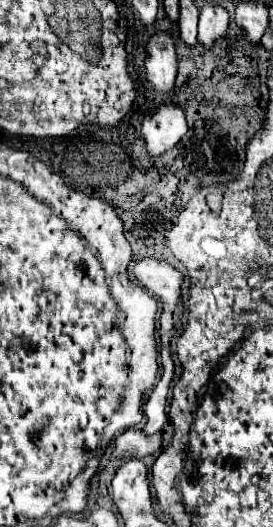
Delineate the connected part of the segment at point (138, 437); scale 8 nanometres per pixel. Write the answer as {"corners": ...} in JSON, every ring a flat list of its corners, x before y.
{"corners":[[128,428,116,438,116,448,110,456,110,462,114,462,116,458,122,458,124,454,126,458,144,458,148,454,154,454,162,446,164,446,162,432,148,436,140,428]]}

